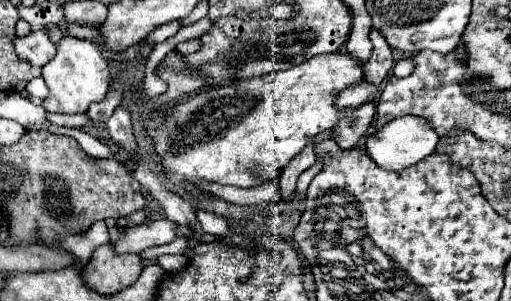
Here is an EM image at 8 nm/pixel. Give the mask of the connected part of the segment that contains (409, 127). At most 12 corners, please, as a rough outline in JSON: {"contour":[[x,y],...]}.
{"contour":[[403,116],[365,138],[369,158],[401,170],[435,152],[429,122]]}

